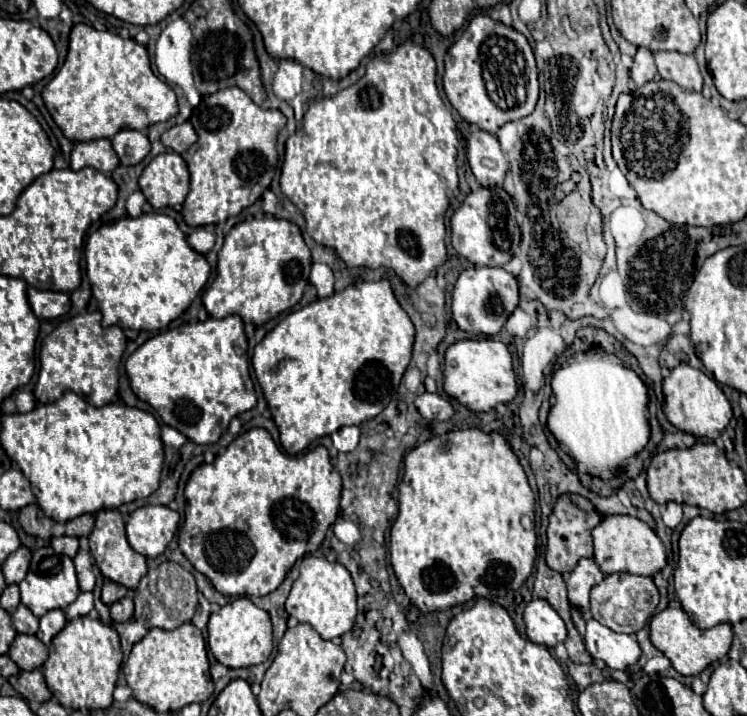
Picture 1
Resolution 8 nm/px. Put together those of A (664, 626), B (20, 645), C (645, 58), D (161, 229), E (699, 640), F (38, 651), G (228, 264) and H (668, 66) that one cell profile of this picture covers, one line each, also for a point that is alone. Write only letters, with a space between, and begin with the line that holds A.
A E
B F
C
D
G
H

